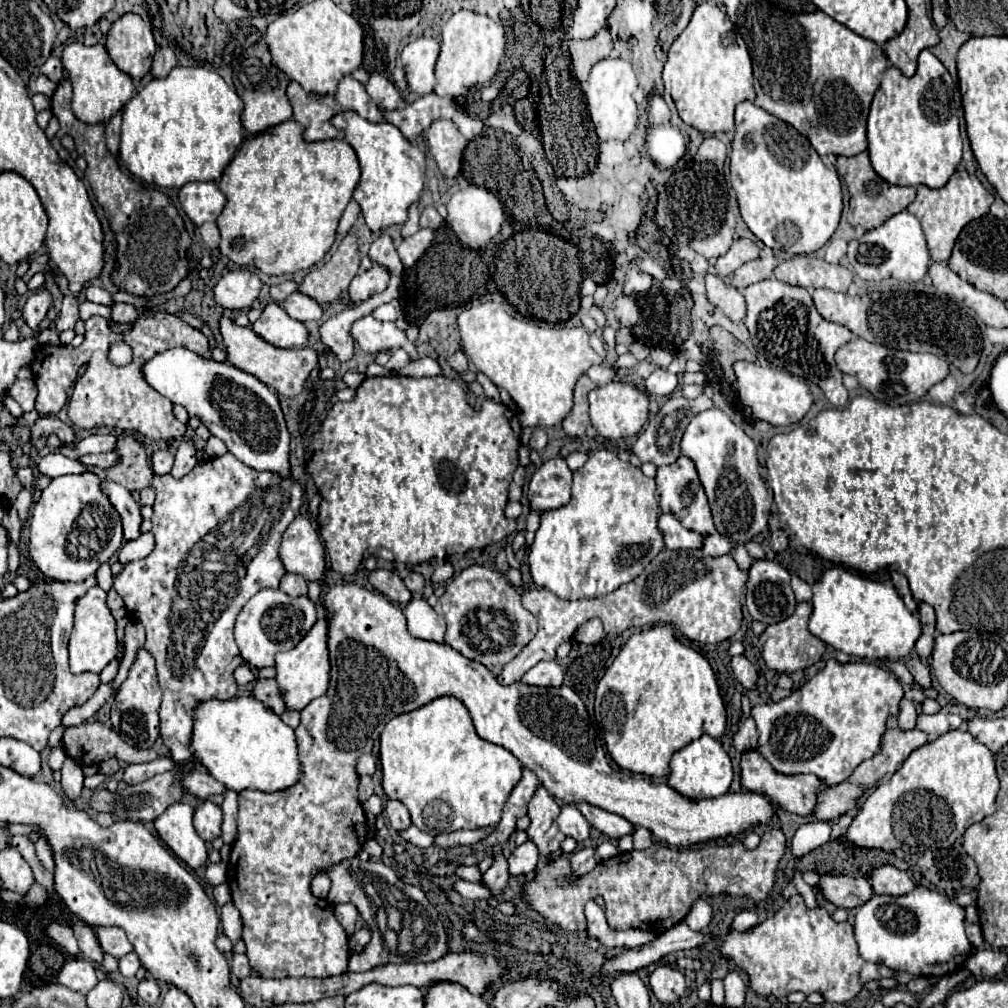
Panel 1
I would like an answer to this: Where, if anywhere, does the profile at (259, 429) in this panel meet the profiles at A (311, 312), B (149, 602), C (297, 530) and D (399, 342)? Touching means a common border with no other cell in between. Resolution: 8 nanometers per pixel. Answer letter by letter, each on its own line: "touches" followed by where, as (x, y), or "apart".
A: apart
B: touches (255, 468)
C: apart
D: apart

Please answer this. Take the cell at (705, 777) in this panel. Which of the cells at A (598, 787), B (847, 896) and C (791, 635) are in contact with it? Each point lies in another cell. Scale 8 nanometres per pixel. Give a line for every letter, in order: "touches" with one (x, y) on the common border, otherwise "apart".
A: touches (690, 799)
B: apart
C: apart

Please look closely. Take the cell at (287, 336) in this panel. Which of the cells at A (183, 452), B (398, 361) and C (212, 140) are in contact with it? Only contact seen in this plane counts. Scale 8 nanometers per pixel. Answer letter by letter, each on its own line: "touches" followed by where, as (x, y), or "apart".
A: apart
B: apart
C: apart

